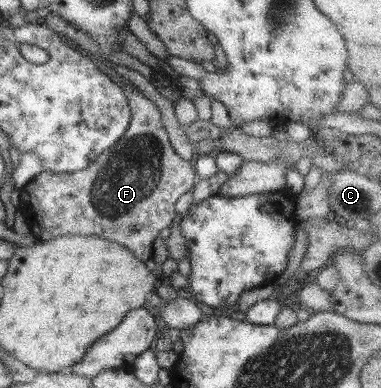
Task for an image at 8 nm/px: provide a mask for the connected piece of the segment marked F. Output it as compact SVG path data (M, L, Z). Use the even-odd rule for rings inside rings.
M121 85L125 93L131 118L127 130L117 142L104 150L87 168L77 172L51 173L41 171L20 189L20 203L16 207L21 212L30 235L45 242L59 236L83 234L97 236L103 240L124 246L139 262L145 262L153 257L152 244L159 231L171 226L176 214L175 201L193 189L198 180L195 170L189 161L183 160L174 153L168 141L168 136L162 125L161 115L156 104L141 96L135 88Z

